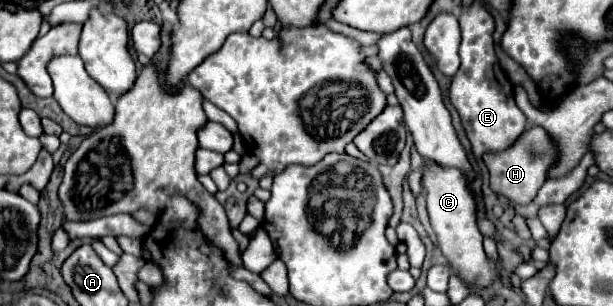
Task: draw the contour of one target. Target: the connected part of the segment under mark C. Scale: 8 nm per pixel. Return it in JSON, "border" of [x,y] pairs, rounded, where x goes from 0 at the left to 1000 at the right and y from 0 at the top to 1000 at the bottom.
{"border":[[[711,536],[692,542],[692,582],[688,601],[695,614],[695,654],[698,654],[698,699],[705,745],[715,771],[715,804],[721,830],[731,843],[741,895],[747,895],[757,922],[767,935],[796,935],[806,908],[812,908],[809,869],[803,850],[796,850],[790,810],[786,810],[786,765],[777,739],[773,706],[773,654],[767,621],[760,614],[760,582],[744,549],[721,549]]]}

